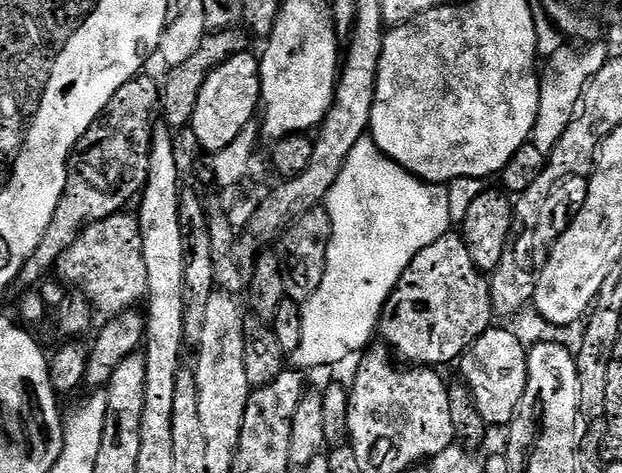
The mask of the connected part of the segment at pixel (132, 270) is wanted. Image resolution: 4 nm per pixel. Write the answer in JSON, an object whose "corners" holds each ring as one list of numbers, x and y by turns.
{"corners":[[121,211,115,213,113,217,107,217,101,221,96,221,92,225,87,225,74,239,74,247,58,259,54,270,55,276,60,276,68,284,69,290,86,295,86,299,92,304,93,310,97,314,117,315,135,310,136,305,145,300,148,296,148,284,146,283,146,259,142,259,142,231,140,222,135,216,131,217,131,212]]}

